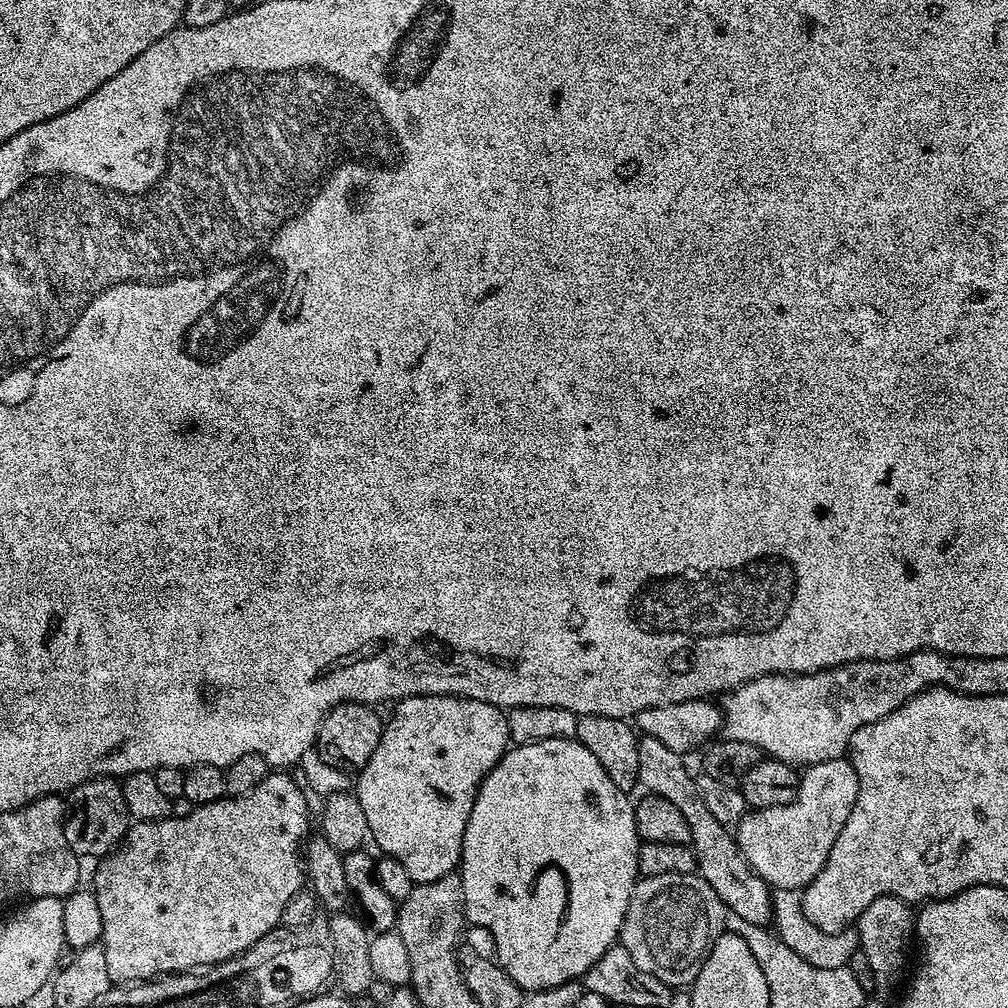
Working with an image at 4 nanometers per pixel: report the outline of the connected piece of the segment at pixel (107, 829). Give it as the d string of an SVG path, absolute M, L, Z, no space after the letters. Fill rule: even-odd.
M93 776L82 782L66 796L64 833L70 850L81 858L103 858L123 840L130 827L130 817L124 801L124 790L119 779Z

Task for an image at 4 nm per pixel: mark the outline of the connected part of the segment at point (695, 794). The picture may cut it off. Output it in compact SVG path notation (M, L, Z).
M641 735L638 746L639 783L645 784L651 795L666 798L666 802L674 802L674 806L678 806L678 811L682 813L682 818L686 818L692 831L696 872L714 890L727 911L751 924L767 925L772 918L773 889L752 871L746 857L737 848L733 833L725 824L718 822L710 810L706 810L696 785L696 776L688 773L684 760L681 753L670 750L670 746L662 746L658 738Z

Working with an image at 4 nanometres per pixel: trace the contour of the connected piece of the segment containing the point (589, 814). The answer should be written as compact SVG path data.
M550 738L533 744L517 744L509 747L487 778L480 783L480 789L474 802L474 810L470 810L470 822L466 822L466 834L462 838L462 854L460 855L460 881L464 895L464 915L469 925L477 924L492 935L496 943L495 959L514 978L514 982L525 993L537 992L565 984L568 980L580 980L590 966L594 966L606 954L606 950L617 943L620 927L626 917L626 908L630 904L631 892L635 888L640 867L638 854L642 843L636 832L636 810L629 793L618 790L614 782L610 782L610 774L602 770L598 758L586 750L580 741L573 738Z

